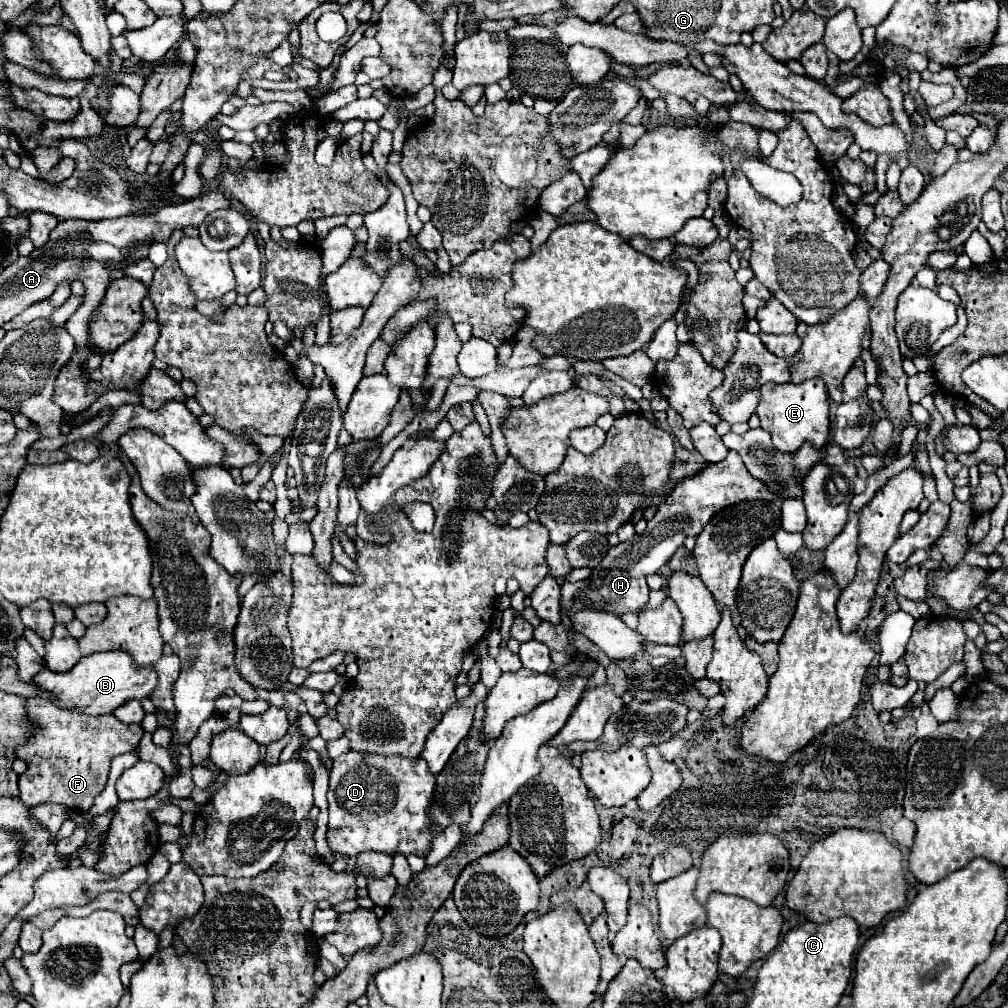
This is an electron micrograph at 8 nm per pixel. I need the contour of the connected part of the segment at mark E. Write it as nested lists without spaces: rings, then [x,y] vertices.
[[[820,378],[806,380],[802,384],[764,384],[762,400],[756,408],[760,418],[760,426],[770,432],[772,444],[776,450],[792,454],[800,450],[804,442],[812,442],[812,446],[822,448],[828,444],[830,436],[830,404],[828,394],[824,390],[824,382]]]

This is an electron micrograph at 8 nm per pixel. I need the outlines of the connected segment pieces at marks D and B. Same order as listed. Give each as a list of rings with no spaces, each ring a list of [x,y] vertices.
[[[346,752],[338,756],[332,766],[328,788],[328,826],[332,830],[328,832],[330,848],[334,852],[348,854],[350,858],[362,850],[426,856],[430,852],[432,838],[438,834],[436,830],[428,832],[432,818],[426,814],[432,802],[434,782],[436,778],[430,774],[422,758],[378,756],[360,752]]]
[[[120,650],[82,656],[82,660],[72,670],[62,672],[62,674],[42,668],[32,680],[36,682],[36,686],[48,692],[50,698],[56,700],[60,708],[70,708],[88,716],[112,714],[118,706],[122,706],[128,700],[148,698],[158,682],[156,672],[152,668],[136,670],[132,664],[132,658]]]

